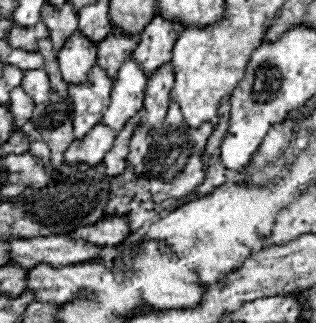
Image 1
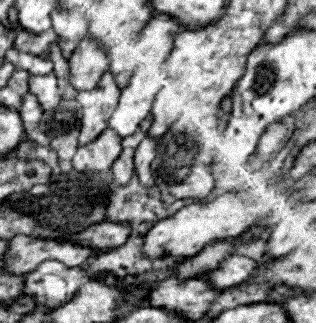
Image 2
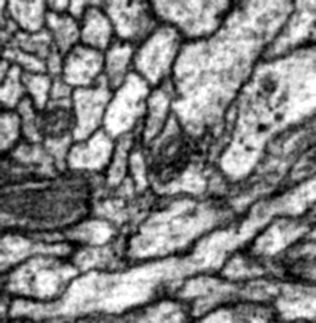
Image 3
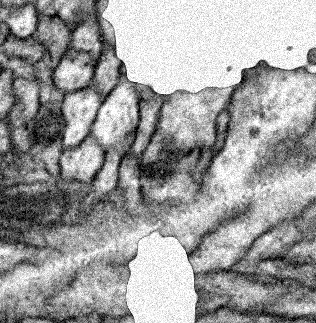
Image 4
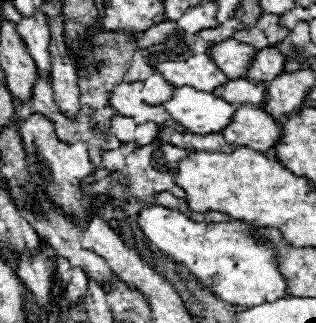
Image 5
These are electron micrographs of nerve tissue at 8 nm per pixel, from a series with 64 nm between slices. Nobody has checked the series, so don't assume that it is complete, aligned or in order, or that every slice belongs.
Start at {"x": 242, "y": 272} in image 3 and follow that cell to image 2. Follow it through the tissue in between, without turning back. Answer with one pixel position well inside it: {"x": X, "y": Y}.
{"x": 230, "y": 273}

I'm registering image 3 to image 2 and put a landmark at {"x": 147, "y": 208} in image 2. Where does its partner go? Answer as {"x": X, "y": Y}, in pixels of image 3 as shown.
{"x": 143, "y": 203}

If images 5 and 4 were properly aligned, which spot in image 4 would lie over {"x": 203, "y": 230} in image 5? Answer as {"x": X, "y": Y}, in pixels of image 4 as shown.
{"x": 234, "y": 140}

